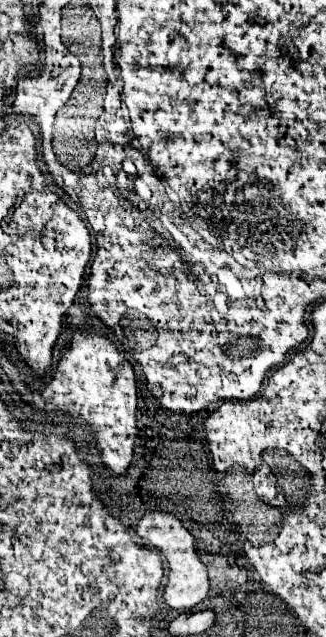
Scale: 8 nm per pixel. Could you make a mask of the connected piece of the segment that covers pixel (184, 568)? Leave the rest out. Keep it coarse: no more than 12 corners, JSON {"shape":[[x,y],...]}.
{"shape":[[147,513],[135,527],[163,553],[163,599],[189,611],[209,593],[193,535],[175,515]]}

